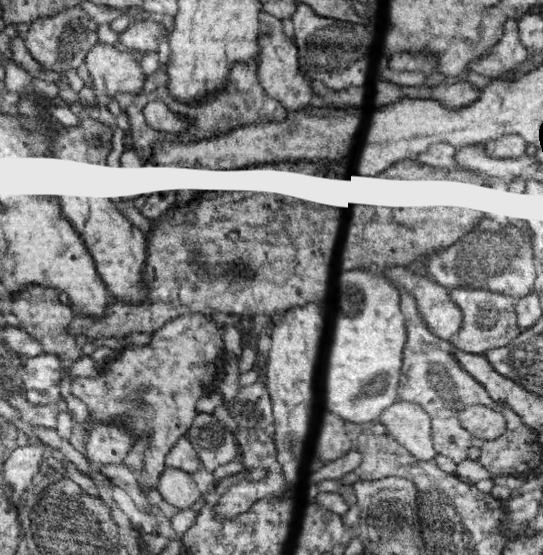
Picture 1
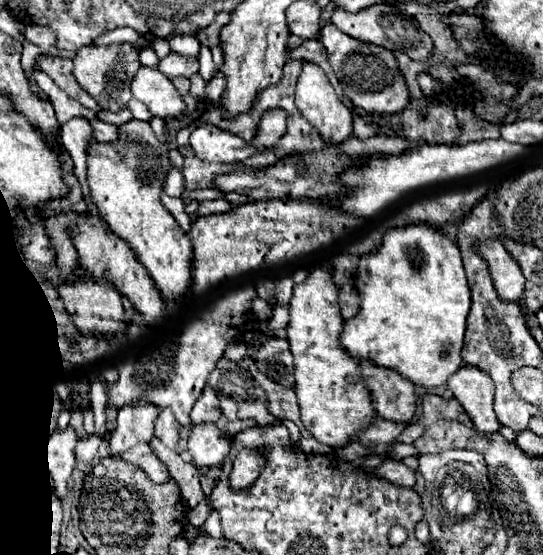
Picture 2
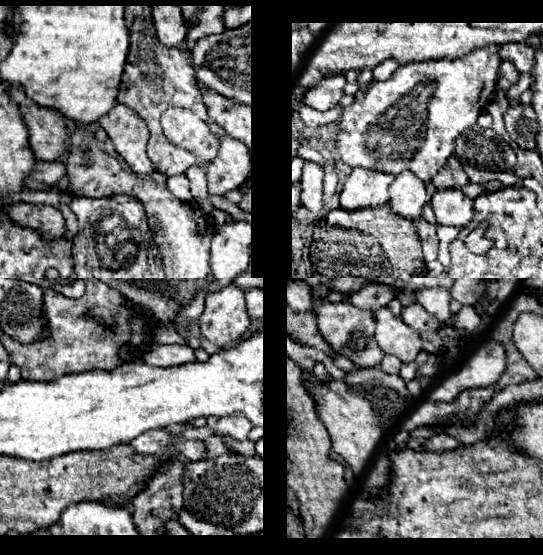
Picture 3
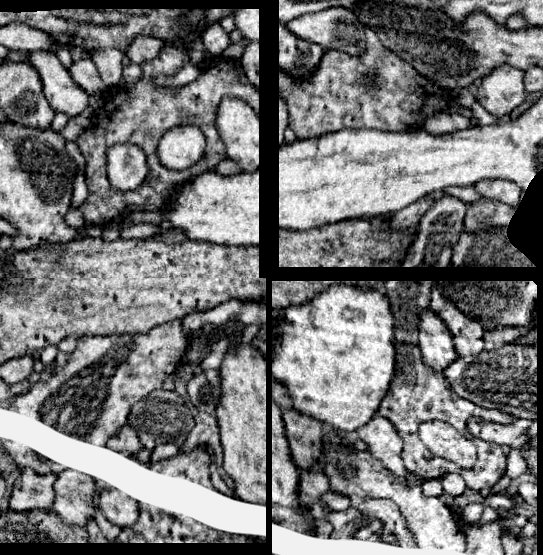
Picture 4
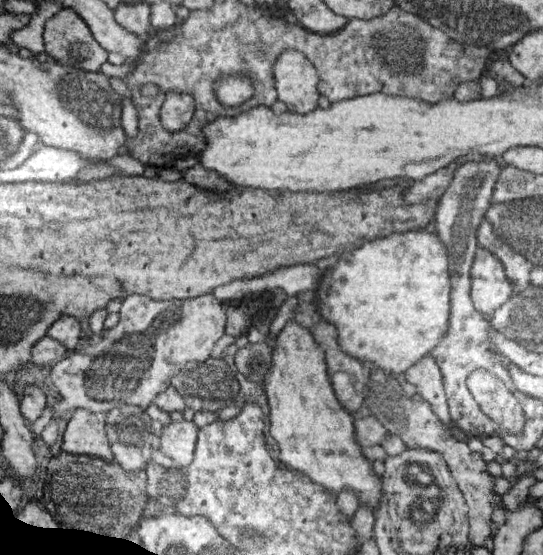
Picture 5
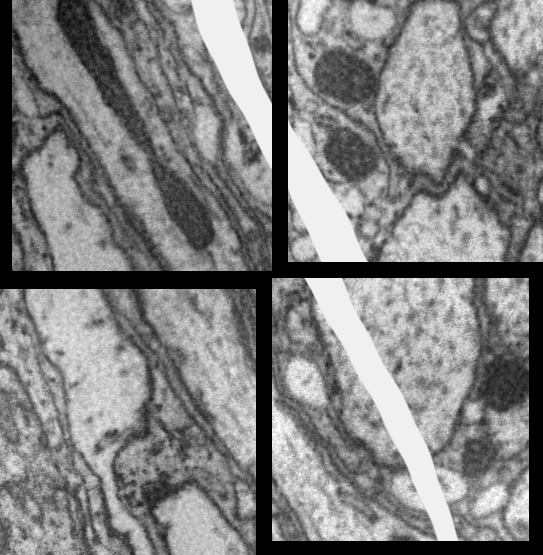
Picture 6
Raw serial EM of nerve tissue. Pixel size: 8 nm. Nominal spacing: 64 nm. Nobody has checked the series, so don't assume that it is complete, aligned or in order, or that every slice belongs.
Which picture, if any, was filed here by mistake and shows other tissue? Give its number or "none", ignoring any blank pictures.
6

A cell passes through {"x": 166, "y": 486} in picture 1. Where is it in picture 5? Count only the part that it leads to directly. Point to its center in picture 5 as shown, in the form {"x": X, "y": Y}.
{"x": 179, "y": 439}

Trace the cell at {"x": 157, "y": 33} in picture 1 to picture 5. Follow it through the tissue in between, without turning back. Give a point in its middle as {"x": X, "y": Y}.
{"x": 136, "y": 18}

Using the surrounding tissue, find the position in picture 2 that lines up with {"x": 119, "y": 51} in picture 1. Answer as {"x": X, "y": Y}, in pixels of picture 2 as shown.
{"x": 166, "y": 82}

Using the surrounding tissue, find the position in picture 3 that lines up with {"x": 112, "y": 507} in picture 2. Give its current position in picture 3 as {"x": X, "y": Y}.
{"x": 341, "y": 253}

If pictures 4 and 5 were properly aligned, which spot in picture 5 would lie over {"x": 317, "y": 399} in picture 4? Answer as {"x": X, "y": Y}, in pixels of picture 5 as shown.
{"x": 365, "y": 345}

